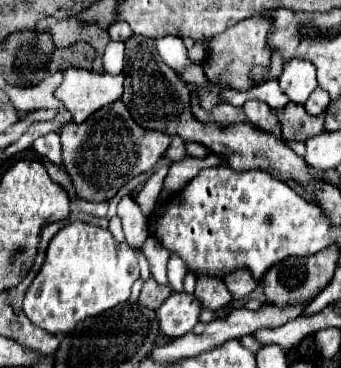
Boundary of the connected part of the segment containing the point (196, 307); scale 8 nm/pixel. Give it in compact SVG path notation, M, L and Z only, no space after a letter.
M171 293L171 297L157 311L159 329L163 335L171 335L171 337L185 335L199 323L201 311L203 305L195 295Z

